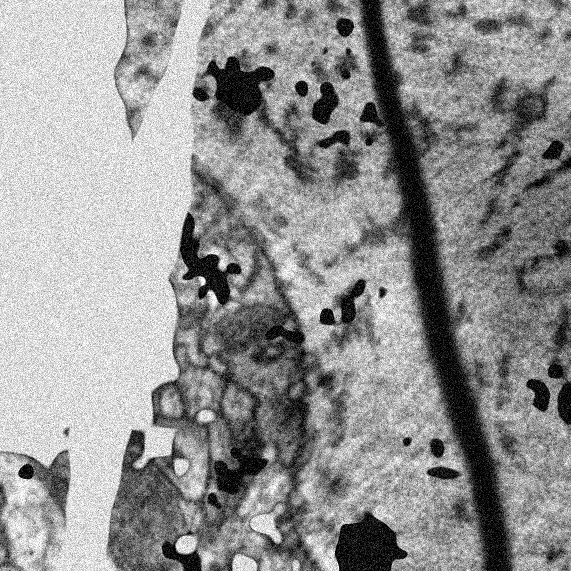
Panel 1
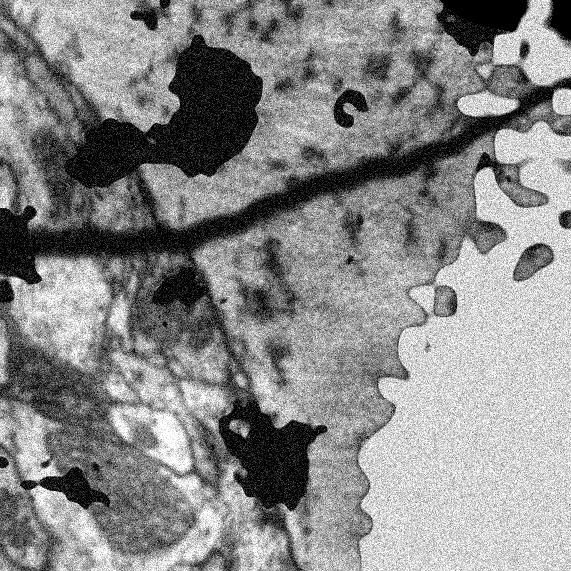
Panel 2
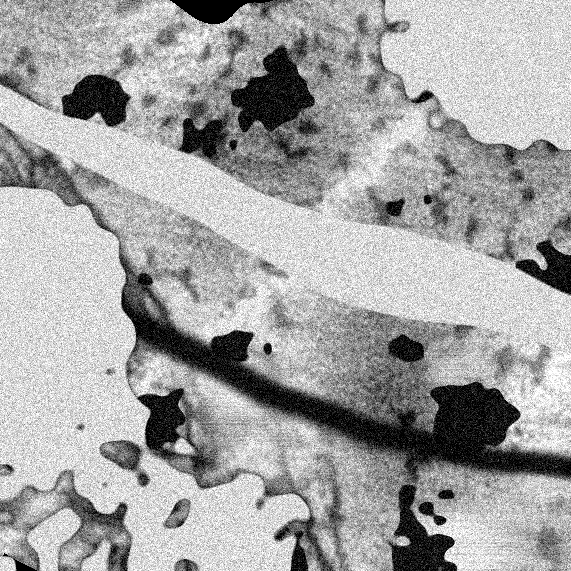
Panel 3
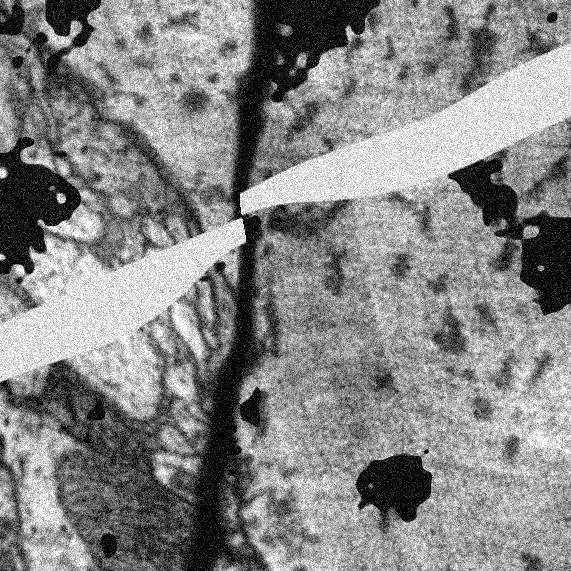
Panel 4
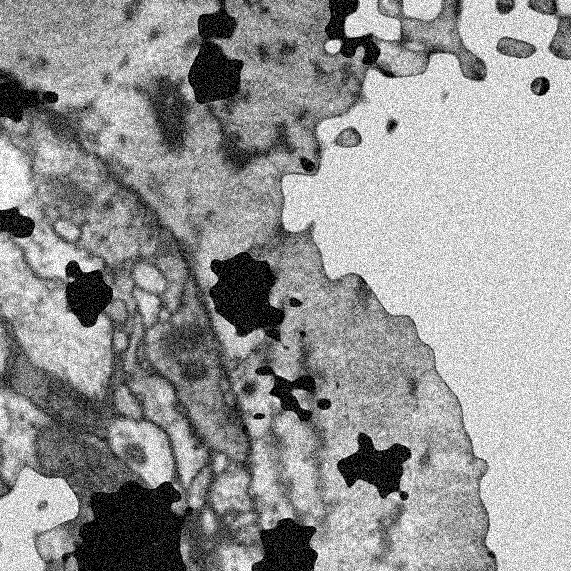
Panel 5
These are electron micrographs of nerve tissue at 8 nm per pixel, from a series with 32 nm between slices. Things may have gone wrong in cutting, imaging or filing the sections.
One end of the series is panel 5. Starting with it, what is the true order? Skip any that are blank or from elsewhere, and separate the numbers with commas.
5, 1, 4, 2, 3

